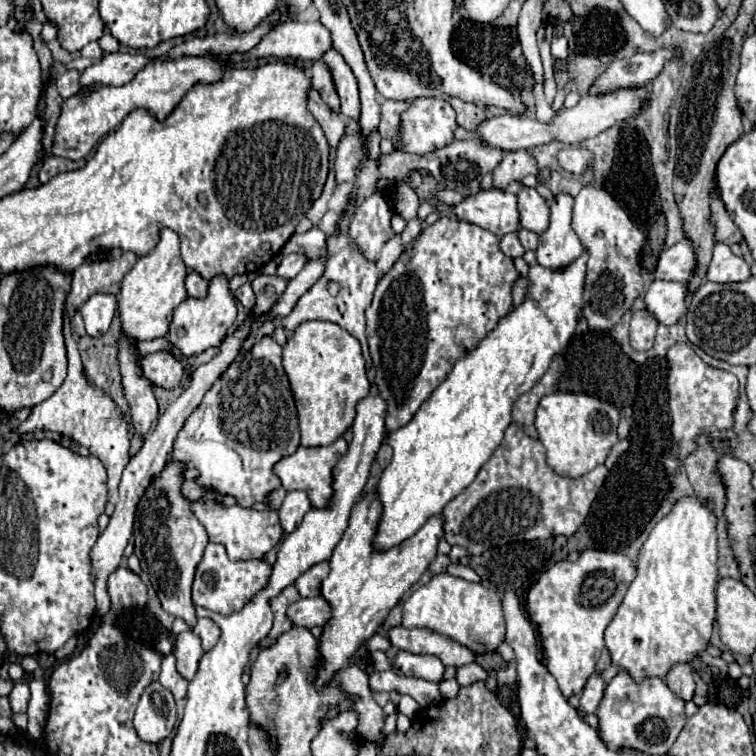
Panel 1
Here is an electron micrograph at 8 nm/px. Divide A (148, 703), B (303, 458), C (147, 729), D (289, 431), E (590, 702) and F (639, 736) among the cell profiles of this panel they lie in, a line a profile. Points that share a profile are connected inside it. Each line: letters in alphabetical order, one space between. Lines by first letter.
A C
B
D
E
F

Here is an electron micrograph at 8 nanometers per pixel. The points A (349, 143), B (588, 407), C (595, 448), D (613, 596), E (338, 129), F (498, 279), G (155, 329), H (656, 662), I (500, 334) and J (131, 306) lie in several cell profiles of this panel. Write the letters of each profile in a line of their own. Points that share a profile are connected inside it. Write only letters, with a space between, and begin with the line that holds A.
A
B C
D
E
F
G J
H
I

